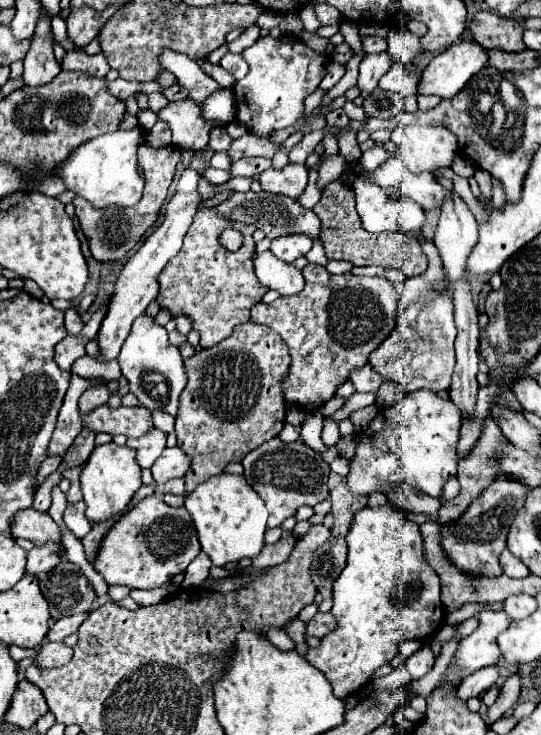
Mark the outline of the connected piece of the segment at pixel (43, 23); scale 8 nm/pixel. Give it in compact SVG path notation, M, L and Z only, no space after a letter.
M40 5L40 17L32 35L30 49L24 57L24 85L26 87L38 87L52 81L62 69L52 53L52 27L50 27L50 15L46 7Z

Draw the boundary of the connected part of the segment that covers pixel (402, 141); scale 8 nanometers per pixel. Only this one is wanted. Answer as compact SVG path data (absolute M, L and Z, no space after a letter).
M398 125L390 139L398 149L398 158L412 173L450 167L458 149L454 133L446 127Z

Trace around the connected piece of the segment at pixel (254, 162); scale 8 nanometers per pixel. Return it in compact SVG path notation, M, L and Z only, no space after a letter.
M244 157L244 159L236 161L236 163L232 163L230 175L232 175L232 177L238 177L238 175L242 175L242 177L258 175L258 173L262 173L264 169L268 169L270 165L272 165L270 159L262 159L262 157Z

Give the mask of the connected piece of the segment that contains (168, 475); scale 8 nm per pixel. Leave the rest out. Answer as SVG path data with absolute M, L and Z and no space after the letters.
M166 447L162 451L162 455L154 461L152 475L154 475L154 481L158 485L164 485L168 479L184 477L188 467L190 467L190 459L188 459L188 455L180 447L174 447L174 449Z

